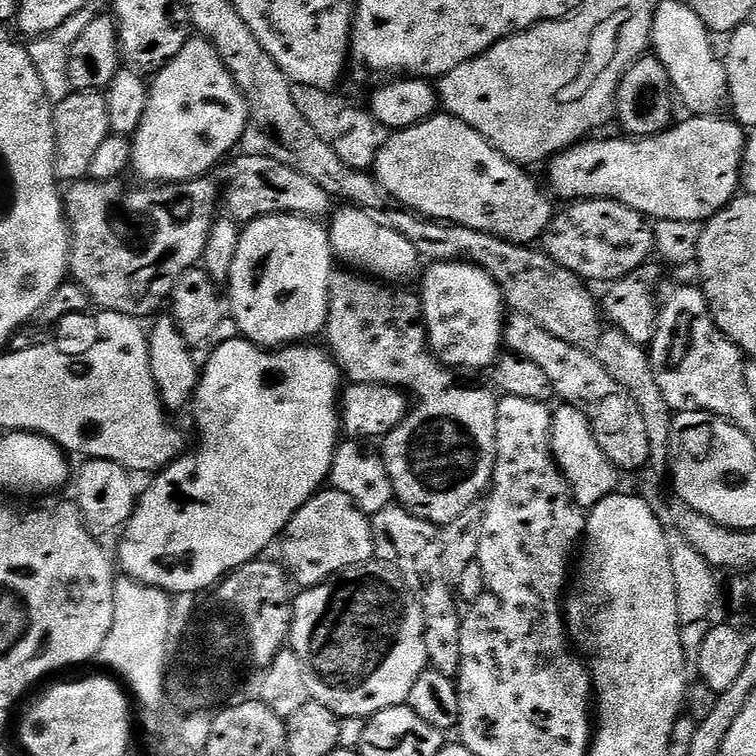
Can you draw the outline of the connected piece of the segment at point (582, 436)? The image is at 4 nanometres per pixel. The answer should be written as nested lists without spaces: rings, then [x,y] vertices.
[[[561,403],[552,414],[552,457],[556,465],[564,473],[568,488],[576,507],[590,510],[602,498],[613,495],[617,491],[616,476],[618,469],[602,454],[602,446],[598,446],[598,438],[582,410]]]

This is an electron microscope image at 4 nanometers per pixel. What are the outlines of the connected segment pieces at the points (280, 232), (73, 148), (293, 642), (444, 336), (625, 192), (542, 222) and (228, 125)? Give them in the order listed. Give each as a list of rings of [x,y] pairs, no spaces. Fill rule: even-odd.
[[[299,214],[249,220],[243,225],[238,255],[226,281],[230,319],[238,326],[240,336],[259,348],[275,350],[311,341],[328,327],[333,271],[332,243],[323,223]]]
[[[73,90],[52,110],[54,134],[56,135],[56,174],[61,181],[75,182],[85,179],[90,170],[90,161],[98,151],[98,146],[106,142],[112,132],[108,97],[103,91],[78,92]]]
[[[369,562],[361,564],[359,568],[349,568],[346,574],[333,579],[331,582],[325,582],[316,588],[303,589],[295,597],[292,605],[290,647],[296,651],[298,658],[302,658],[302,667],[306,669],[306,686],[310,690],[312,699],[322,702],[322,706],[330,706],[330,710],[334,710],[337,716],[341,718],[346,716],[367,718],[376,712],[393,708],[399,704],[407,705],[410,690],[414,690],[414,682],[418,682],[418,678],[429,667],[428,655],[426,654],[426,638],[424,637],[422,606],[417,602],[415,594],[404,585],[400,575],[379,562]]]
[[[438,260],[429,263],[423,269],[418,280],[419,284],[418,295],[424,315],[424,329],[428,335],[428,346],[432,350],[433,356],[448,368],[457,370],[491,369],[500,359],[504,348],[506,303],[498,282],[494,282],[494,278],[490,278],[490,274],[486,274],[486,270],[482,270],[476,264],[468,263],[467,260]]]
[[[693,115],[687,119],[681,124],[673,123],[657,136],[624,140],[588,138],[564,149],[546,164],[551,195],[557,201],[564,200],[560,202],[617,200],[653,221],[711,220],[738,195],[746,132],[735,119],[723,115]]]
[[[447,114],[431,116],[421,124],[393,131],[383,141],[374,165],[377,182],[399,207],[423,216],[426,220],[439,220],[442,224],[457,224],[470,230],[501,236],[511,244],[535,245],[550,226],[554,215],[554,200],[551,195],[531,176],[531,171],[510,162],[497,148],[492,148],[478,130],[466,126],[458,118]]]
[[[189,38],[186,46],[182,46],[176,57],[163,65],[155,76],[156,81],[153,79],[150,84],[146,114],[142,114],[142,122],[131,137],[131,171],[136,171],[141,181],[152,186],[181,184],[187,180],[207,177],[211,173],[208,171],[243,138],[244,131],[250,128],[246,98],[240,93],[230,70],[226,70],[212,43],[203,38]]]

